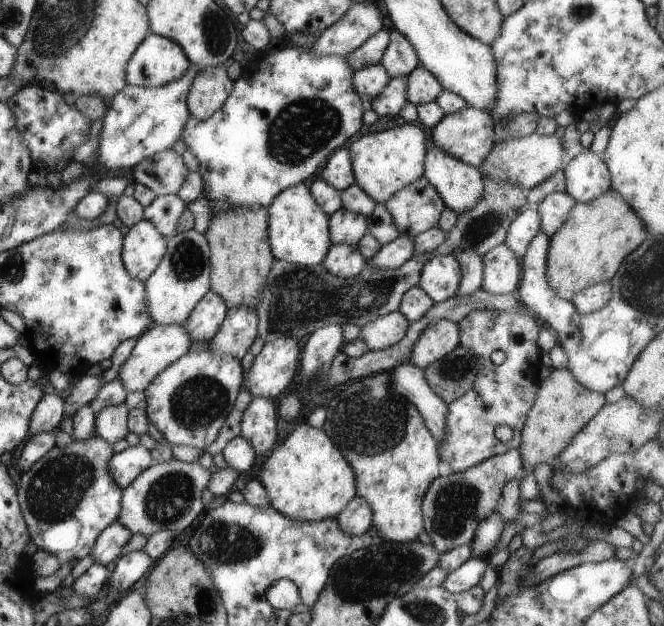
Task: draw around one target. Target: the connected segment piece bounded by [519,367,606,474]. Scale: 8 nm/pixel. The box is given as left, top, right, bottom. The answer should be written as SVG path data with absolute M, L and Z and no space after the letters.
M568 367L553 369L550 376L540 382L534 404L521 432L519 447L523 462L522 474L534 472L539 464L555 460L605 404L605 394L590 392L588 388L584 388Z

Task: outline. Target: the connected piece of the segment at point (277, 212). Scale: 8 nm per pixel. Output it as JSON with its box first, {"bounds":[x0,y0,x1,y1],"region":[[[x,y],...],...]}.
{"bounds":[268,182,333,267],"region":[[[304,182],[285,188],[279,195],[275,196],[272,204],[268,207],[268,240],[276,260],[309,267],[320,265],[333,245],[332,240],[330,240],[329,226],[330,217],[328,214],[324,214],[324,210],[318,206],[310,188]]]}

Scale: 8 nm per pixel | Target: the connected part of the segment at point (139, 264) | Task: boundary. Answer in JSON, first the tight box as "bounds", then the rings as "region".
{"bounds":[122,220,168,282],"region":[[[150,220],[137,222],[124,236],[122,262],[126,272],[144,282],[158,268],[166,252],[168,239]]]}

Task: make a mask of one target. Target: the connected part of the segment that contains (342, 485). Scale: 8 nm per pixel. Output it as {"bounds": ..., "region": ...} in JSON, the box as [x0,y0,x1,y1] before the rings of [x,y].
{"bounds":[258,423,356,522],"region":[[[309,423],[294,425],[294,430],[288,435],[283,444],[280,444],[262,466],[258,480],[264,484],[268,491],[269,503],[272,508],[282,512],[284,516],[292,520],[302,522],[320,522],[322,519],[336,518],[356,494],[356,475],[348,460],[344,458],[342,450],[326,432],[322,429],[313,428]]]}

